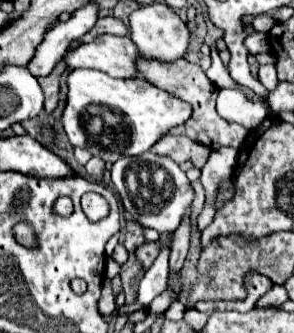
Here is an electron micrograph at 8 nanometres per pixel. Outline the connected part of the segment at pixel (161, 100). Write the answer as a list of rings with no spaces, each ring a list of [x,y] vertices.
[[[71,70],[67,76],[67,104],[61,116],[73,146],[89,150],[103,162],[147,152],[169,128],[179,126],[191,114],[191,106],[157,90],[143,78],[111,78],[99,70]]]

